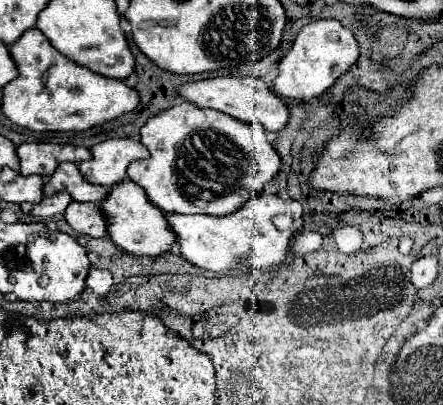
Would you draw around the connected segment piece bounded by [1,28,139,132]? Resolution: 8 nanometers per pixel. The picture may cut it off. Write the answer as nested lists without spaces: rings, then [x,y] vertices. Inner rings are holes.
[[[25,30],[9,48],[19,76],[3,88],[1,110],[17,126],[37,132],[81,132],[101,122],[119,118],[139,104],[133,88],[121,80],[103,78],[71,60],[67,60],[51,42],[37,30]]]

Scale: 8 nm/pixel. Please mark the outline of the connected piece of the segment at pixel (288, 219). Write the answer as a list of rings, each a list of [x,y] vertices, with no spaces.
[[[261,192],[259,196],[253,196],[249,200],[243,202],[243,206],[239,210],[235,210],[233,214],[227,216],[195,216],[195,214],[177,214],[177,212],[169,212],[165,214],[169,228],[175,232],[177,236],[177,244],[181,250],[181,258],[185,258],[187,262],[191,262],[197,268],[203,270],[211,270],[211,272],[227,272],[229,268],[237,268],[239,262],[243,262],[245,266],[253,266],[257,270],[267,270],[275,264],[281,264],[287,256],[289,250],[289,240],[291,236],[301,228],[303,220],[301,220],[303,208],[297,200],[283,200],[281,196],[275,194],[267,194]]]

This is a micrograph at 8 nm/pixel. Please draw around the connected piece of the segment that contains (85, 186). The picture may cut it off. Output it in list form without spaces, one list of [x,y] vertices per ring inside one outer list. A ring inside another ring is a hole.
[[[63,162],[59,164],[59,168],[53,172],[53,176],[47,178],[47,182],[43,184],[43,194],[51,196],[55,192],[69,192],[73,200],[77,202],[95,202],[99,204],[105,196],[107,190],[103,186],[95,186],[89,184],[81,172],[77,170],[77,166],[73,162]]]

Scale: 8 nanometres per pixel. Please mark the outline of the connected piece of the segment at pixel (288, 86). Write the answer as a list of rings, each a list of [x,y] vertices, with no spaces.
[[[333,18],[313,20],[303,26],[283,60],[279,62],[277,78],[273,80],[273,90],[291,100],[317,98],[329,86],[333,86],[343,72],[359,58],[359,46],[353,34]]]

